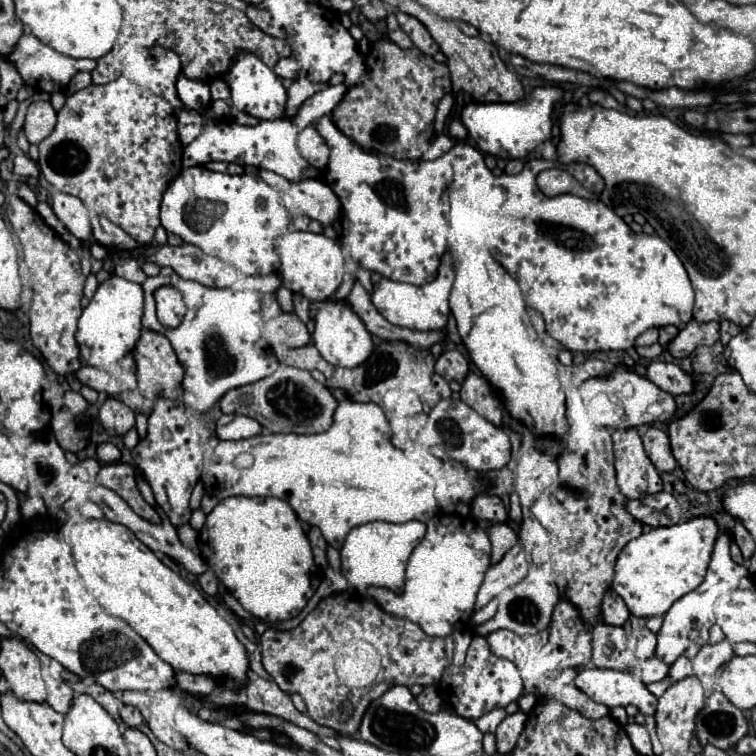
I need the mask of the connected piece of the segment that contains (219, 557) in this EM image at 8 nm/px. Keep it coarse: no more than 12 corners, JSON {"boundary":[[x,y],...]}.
{"boundary":[[226,498],[208,566],[244,610],[298,616],[320,584],[286,500]]}

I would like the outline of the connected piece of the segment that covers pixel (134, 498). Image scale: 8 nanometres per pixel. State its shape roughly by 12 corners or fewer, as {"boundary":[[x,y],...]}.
{"boundary":[[102,466],[96,482],[122,496],[140,518],[160,524],[136,486],[136,466]]}

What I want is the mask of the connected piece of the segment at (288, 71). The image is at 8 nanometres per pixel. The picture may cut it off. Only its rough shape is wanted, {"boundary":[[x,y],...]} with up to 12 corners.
{"boundary":[[282,58],[272,70],[280,78],[298,78],[294,58]]}

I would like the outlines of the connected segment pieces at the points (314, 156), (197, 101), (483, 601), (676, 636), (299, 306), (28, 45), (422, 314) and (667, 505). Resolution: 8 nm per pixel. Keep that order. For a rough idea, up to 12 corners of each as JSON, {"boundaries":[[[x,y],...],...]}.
{"boundaries":[[[314,126],[298,134],[300,154],[318,170],[328,164],[328,146]],[[178,76],[178,96],[186,110],[204,112],[208,84]],[[512,546],[486,570],[476,610],[528,572],[528,556]],[[718,536],[704,582],[664,614],[656,658],[692,660],[708,642],[714,602],[748,574]],[[294,294],[294,312],[307,324],[310,300]],[[30,32],[8,58],[36,90],[62,92],[96,60],[64,56]],[[454,264],[422,286],[382,278],[372,302],[392,324],[442,330]],[[668,492],[628,500],[626,510],[652,528],[680,522]]]}

